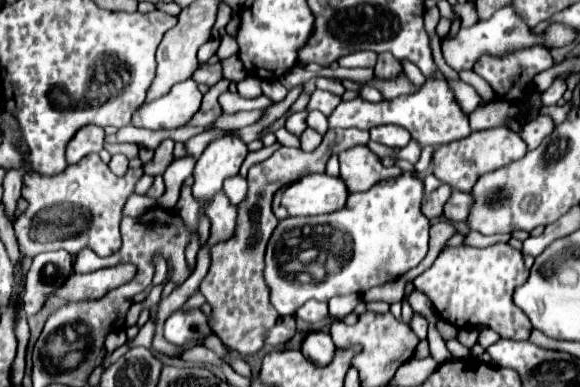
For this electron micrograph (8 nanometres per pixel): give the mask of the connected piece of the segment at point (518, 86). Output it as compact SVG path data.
M532 46L532 48L518 50L518 52L514 52L514 54L510 54L510 56L504 56L504 58L482 56L482 58L476 62L474 72L476 72L478 76L482 76L482 78L492 86L492 90L496 92L496 100L498 100L498 102L526 104L528 98L532 96L532 92L536 92L536 86L532 84L532 78L534 78L538 72L548 70L552 64L554 64L554 60L552 60L550 50L540 48L540 46Z

